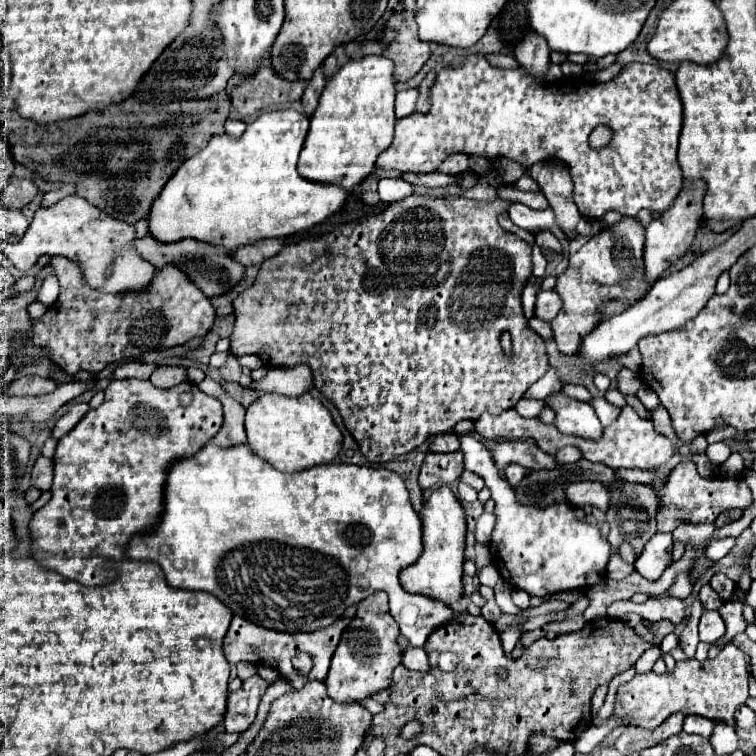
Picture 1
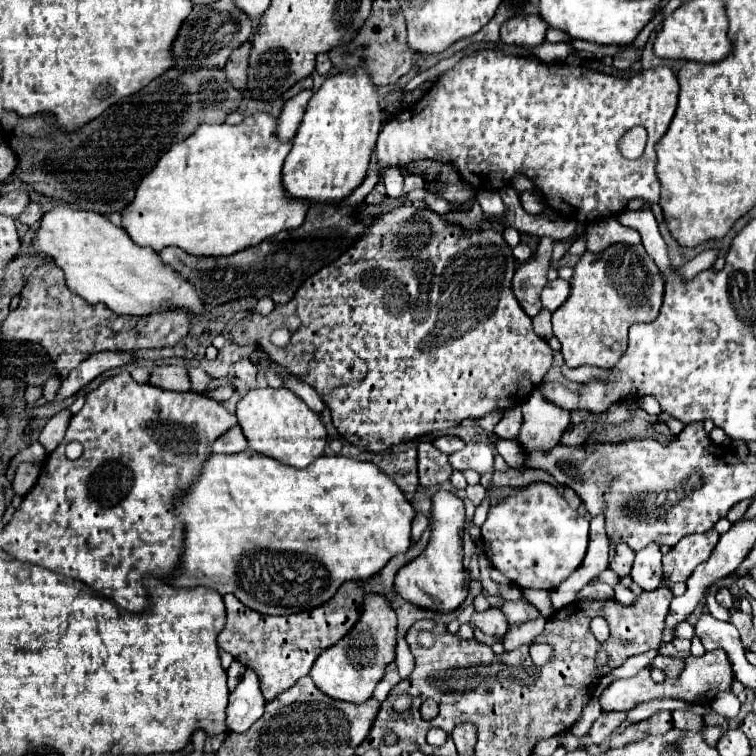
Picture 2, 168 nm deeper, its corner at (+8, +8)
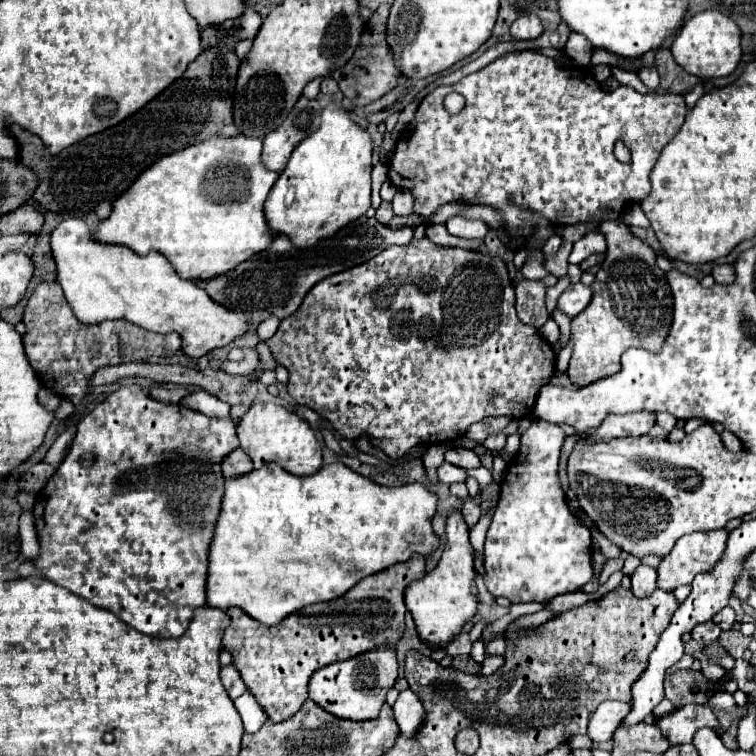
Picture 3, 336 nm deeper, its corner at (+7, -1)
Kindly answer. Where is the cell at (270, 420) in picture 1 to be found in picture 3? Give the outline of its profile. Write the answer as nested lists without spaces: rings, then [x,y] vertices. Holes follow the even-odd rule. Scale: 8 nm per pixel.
[[[253,403],[237,425],[241,449],[251,457],[253,467],[275,461],[293,475],[311,475],[321,467],[321,445],[305,419],[277,403]]]

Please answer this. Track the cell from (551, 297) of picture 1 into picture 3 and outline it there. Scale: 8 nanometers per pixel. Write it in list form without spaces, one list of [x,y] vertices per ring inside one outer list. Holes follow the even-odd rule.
[[[575,283],[575,285],[569,285],[561,293],[561,297],[557,301],[557,309],[563,311],[567,317],[575,317],[589,305],[589,299],[591,299],[589,287],[581,285],[581,283]]]

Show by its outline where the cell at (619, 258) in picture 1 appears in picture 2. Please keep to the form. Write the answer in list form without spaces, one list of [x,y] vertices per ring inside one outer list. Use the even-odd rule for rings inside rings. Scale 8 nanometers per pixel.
[[[614,244],[600,254],[586,252],[574,266],[570,298],[552,314],[564,362],[570,368],[584,364],[612,368],[626,350],[630,326],[658,318],[662,296],[664,278],[644,246]]]

